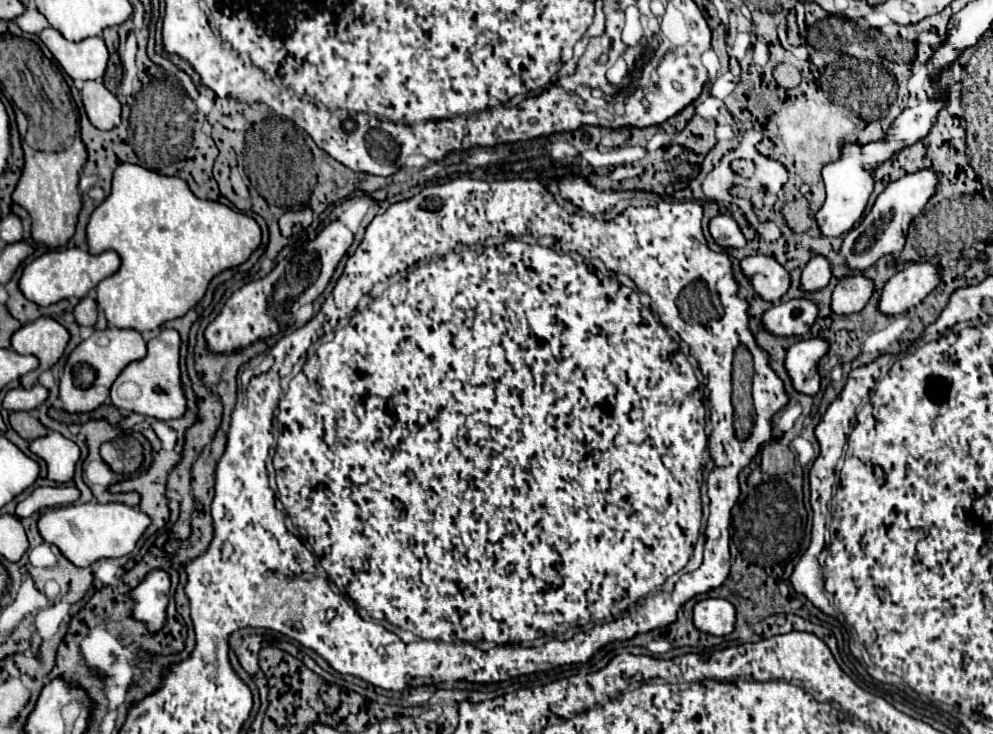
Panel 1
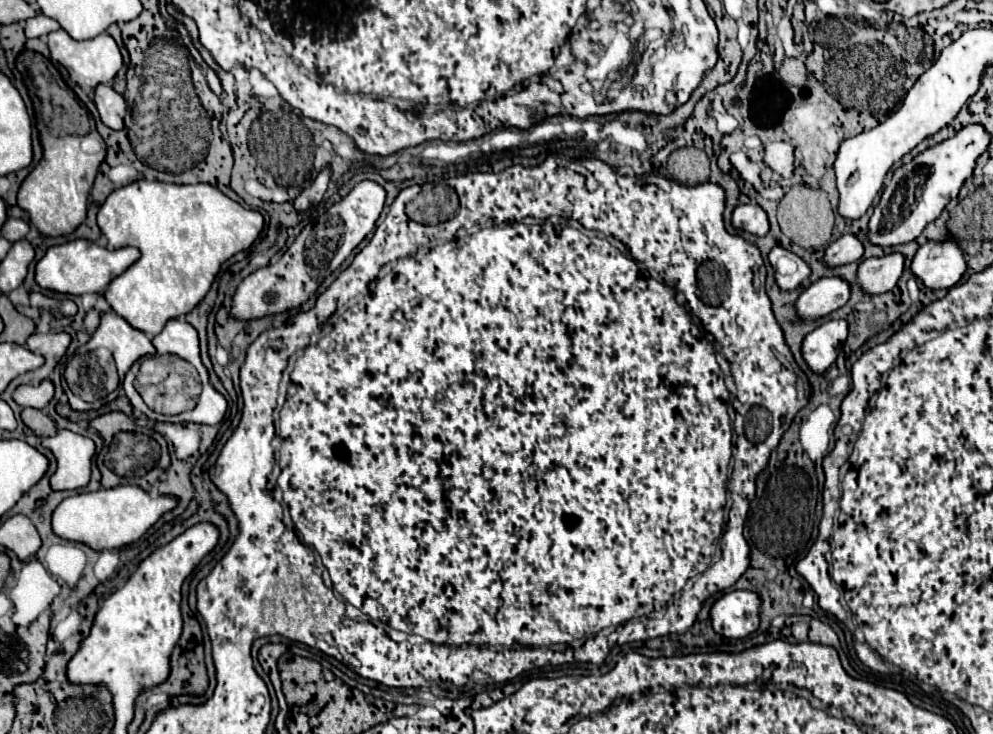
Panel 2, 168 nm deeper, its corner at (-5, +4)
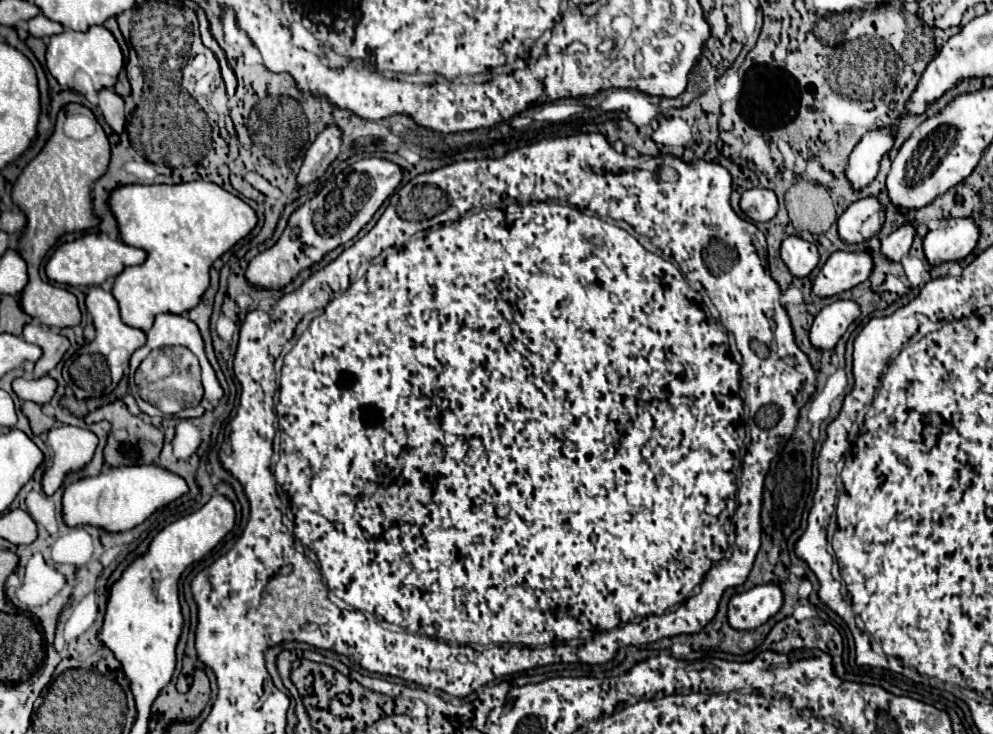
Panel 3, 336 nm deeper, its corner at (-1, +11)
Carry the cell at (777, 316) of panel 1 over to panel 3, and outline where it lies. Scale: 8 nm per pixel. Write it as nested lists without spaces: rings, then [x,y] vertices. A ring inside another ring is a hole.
[[[870,250],[834,252],[814,280],[814,294],[834,296],[844,290],[850,290],[868,280],[872,270],[874,260]]]

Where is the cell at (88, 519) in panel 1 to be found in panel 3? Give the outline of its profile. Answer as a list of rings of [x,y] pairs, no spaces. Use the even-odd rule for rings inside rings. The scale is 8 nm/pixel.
[[[136,464],[122,468],[104,466],[100,474],[80,478],[64,490],[64,520],[68,526],[92,524],[108,532],[124,532],[142,524],[158,508],[170,504],[186,492],[186,480],[158,464]]]

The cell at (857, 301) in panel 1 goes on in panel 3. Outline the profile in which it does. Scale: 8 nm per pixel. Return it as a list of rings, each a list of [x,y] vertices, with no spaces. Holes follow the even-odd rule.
[[[908,222],[908,224],[900,226],[888,238],[882,240],[882,254],[886,254],[894,262],[902,260],[902,256],[908,254],[914,236],[916,236],[916,224],[914,222]]]

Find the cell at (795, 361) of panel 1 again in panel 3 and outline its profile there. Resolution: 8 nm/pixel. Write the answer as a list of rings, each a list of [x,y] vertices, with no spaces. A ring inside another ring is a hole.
[[[836,300],[824,306],[814,318],[810,340],[816,348],[832,350],[846,328],[860,316],[860,306],[854,300]]]

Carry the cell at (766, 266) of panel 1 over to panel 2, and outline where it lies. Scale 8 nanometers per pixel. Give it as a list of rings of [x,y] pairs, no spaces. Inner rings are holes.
[[[774,247],[768,253],[768,261],[776,271],[776,285],[782,291],[792,291],[810,277],[810,267],[798,255],[782,247]]]

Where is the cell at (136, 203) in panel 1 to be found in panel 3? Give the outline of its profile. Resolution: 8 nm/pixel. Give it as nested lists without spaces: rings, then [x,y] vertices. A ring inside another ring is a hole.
[[[204,180],[176,186],[120,186],[112,192],[110,206],[118,218],[122,240],[134,248],[144,248],[148,252],[146,262],[140,266],[130,266],[122,274],[118,274],[112,288],[112,294],[120,306],[122,322],[142,332],[148,332],[152,328],[154,316],[160,312],[184,314],[196,308],[202,294],[210,286],[208,270],[212,262],[220,258],[226,250],[230,250],[238,240],[248,236],[250,230],[256,226],[256,214],[242,198],[226,192],[218,184],[210,184]]]

